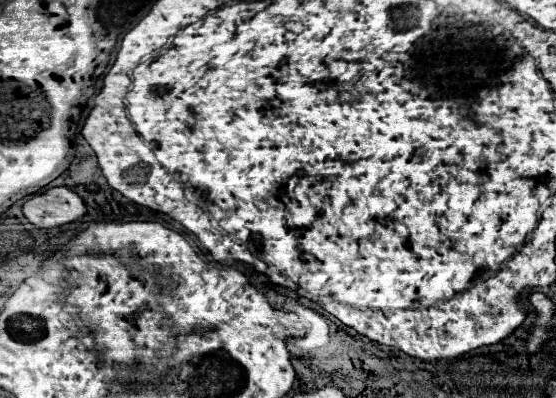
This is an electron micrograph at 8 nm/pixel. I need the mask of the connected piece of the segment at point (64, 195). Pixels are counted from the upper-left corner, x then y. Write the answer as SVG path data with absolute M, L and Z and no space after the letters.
M55 187L27 199L23 213L37 229L53 231L81 221L87 209L75 191L69 187Z

